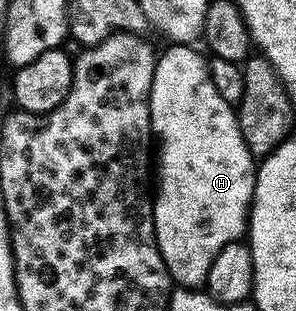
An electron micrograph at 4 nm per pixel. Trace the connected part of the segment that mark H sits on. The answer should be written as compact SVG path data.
M173 43L168 47L172 48L168 48L165 52L161 51L159 53L156 61L156 69L154 70L154 82L150 90L152 130L158 137L158 144L160 140L160 189L155 189L154 192L152 217L154 218L154 230L156 231L158 250L166 262L168 272L172 275L173 281L177 285L196 290L207 281L208 275L210 274L210 266L214 262L214 258L218 258L222 246L235 244L245 235L249 224L250 209L252 207L252 195L256 189L256 170L258 164L252 155L252 151L248 149L248 143L244 140L244 135L240 129L240 117L237 109L233 105L228 104L226 98L222 98L222 94L218 92L218 86L212 81L212 69L209 61L207 59L204 61L195 52L195 47L177 43Z

